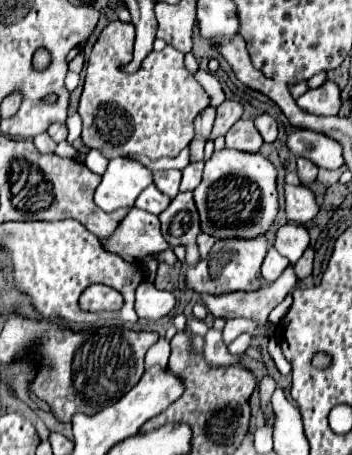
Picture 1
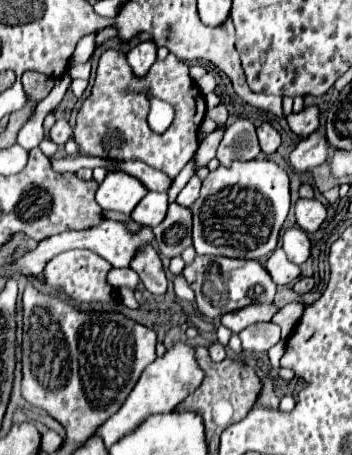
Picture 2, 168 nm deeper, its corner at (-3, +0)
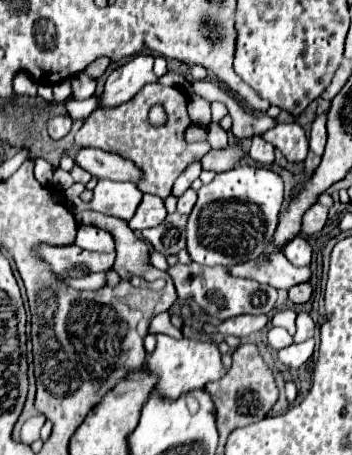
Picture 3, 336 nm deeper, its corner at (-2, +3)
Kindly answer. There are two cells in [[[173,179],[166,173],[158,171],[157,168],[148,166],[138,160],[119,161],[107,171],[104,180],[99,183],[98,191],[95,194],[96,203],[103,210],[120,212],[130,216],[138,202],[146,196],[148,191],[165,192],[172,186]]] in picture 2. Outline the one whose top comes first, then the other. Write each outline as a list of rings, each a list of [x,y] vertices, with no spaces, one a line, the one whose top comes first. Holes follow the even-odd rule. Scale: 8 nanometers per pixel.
[[[138,160],[119,161],[111,170],[124,171],[127,175],[135,176],[135,179],[142,181],[148,191],[168,193],[173,183],[173,179],[166,173]]]
[[[109,169],[104,180],[99,183],[95,200],[103,210],[130,216],[147,192],[148,188],[135,176]]]

